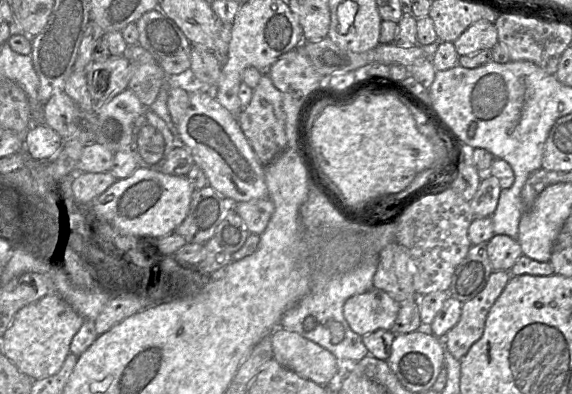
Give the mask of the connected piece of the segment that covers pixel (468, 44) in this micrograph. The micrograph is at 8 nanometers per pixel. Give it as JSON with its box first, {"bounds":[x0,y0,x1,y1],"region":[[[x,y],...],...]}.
{"bounds":[453,20,497,56],"region":[[[487,20],[473,23],[453,42],[459,56],[473,55],[481,50],[492,49],[497,43],[496,26]]]}

